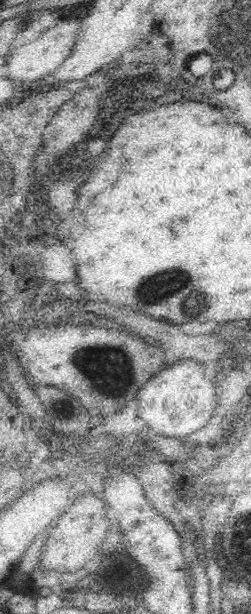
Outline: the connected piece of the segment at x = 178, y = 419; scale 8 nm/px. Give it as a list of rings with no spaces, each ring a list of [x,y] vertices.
[[[184,359],[176,361],[174,365],[152,377],[148,383],[144,383],[136,399],[138,416],[148,429],[152,427],[164,437],[186,437],[204,427],[210,419],[210,415],[206,417],[206,413],[216,405],[216,387],[214,381],[206,377],[206,369],[200,363]]]

